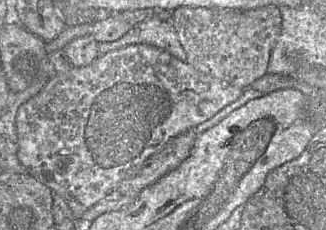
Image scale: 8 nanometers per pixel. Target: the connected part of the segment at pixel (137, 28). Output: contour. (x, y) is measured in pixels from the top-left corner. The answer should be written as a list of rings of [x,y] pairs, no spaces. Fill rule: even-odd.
[[[157,16],[150,17],[135,24],[121,38],[99,43],[100,55],[124,48],[128,45],[147,44],[167,51],[175,58],[185,61],[186,54],[179,42],[177,32],[170,21]]]

